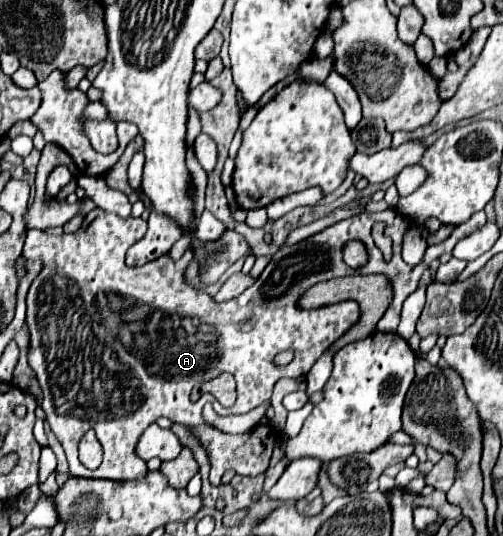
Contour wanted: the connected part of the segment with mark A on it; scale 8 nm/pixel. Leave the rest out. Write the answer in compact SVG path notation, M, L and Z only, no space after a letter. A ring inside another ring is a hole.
M99 208L93 210L93 220L87 224L87 228L75 232L75 234L61 234L53 236L45 230L29 230L23 258L29 260L43 260L41 274L33 280L29 292L27 292L27 326L31 332L29 340L29 354L27 362L33 368L41 390L43 390L43 410L47 414L47 420L51 424L53 434L63 444L67 462L69 462L69 476L75 478L105 478L105 480L129 480L129 478L143 478L147 474L147 464L133 454L133 446L137 444L137 438L143 434L143 430L153 424L157 418L165 416L173 424L179 424L187 428L207 450L211 472L209 482L211 486L221 484L221 476L227 470L233 470L241 476L257 476L263 474L269 466L277 432L255 432L257 428L243 432L241 436L231 436L215 428L211 422L207 422L201 414L205 400L199 400L193 404L189 400L191 390L195 384L205 380L217 378L221 372L229 372L237 380L237 396L239 400L231 408L217 406L219 416L231 416L231 414L247 414L249 410L257 408L265 400L271 398L273 386L281 378L301 378L305 376L311 366L317 362L317 358L337 340L341 338L357 320L359 320L359 306L353 300L315 308L315 310L301 310L297 306L297 298L307 288L315 286L317 282L331 280L337 276L353 276L353 274L387 274L395 288L395 300L391 302L385 316L379 320L377 330L381 332L397 332L399 314L405 298L417 290L417 282L421 274L427 270L429 262L439 258L445 252L451 252L453 246L469 236L473 230L481 228L485 224L485 212L473 214L469 222L463 222L455 226L451 236L435 246L429 246L425 252L425 262L419 266L407 266L401 258L401 242L403 234L409 228L409 220L401 218L401 214L395 212L395 208L389 208L385 212L365 212L347 220L341 220L323 232L293 244L285 246L285 250L275 252L267 268L261 272L257 282L247 288L241 298L233 298L227 302L217 304L209 294L195 290L185 280L185 270L193 260L193 246L185 250L181 260L173 261L169 255L163 255L141 267L125 266L125 252L129 246L133 246L143 234L147 232L147 222L143 218L121 218L111 212L103 212ZM375 222L385 224L385 232L393 238L393 260L387 264L381 256L381 250L373 244L371 238L371 226ZM359 240L367 246L367 264L361 268L349 268L343 262L341 250L345 242ZM283 350L295 350L295 360L289 366L273 366L273 356ZM95 428L97 440L103 448L103 464L97 470L89 470L79 460L79 442L87 430Z

